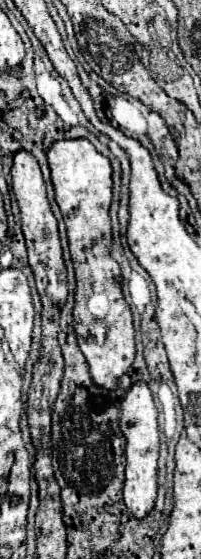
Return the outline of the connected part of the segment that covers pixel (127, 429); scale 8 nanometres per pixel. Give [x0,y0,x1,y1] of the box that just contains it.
[121,381,159,519]

